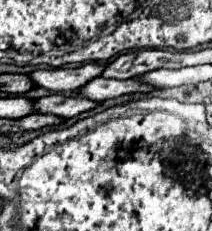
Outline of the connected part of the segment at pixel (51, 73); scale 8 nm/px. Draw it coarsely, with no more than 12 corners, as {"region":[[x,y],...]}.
{"region":[[104,63],[40,69],[30,77],[48,91],[76,91],[100,77]]}

